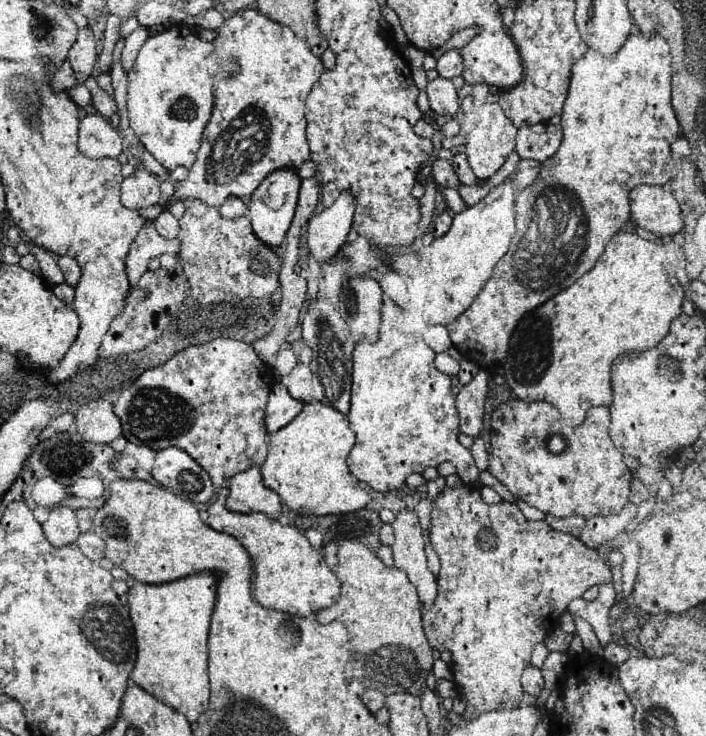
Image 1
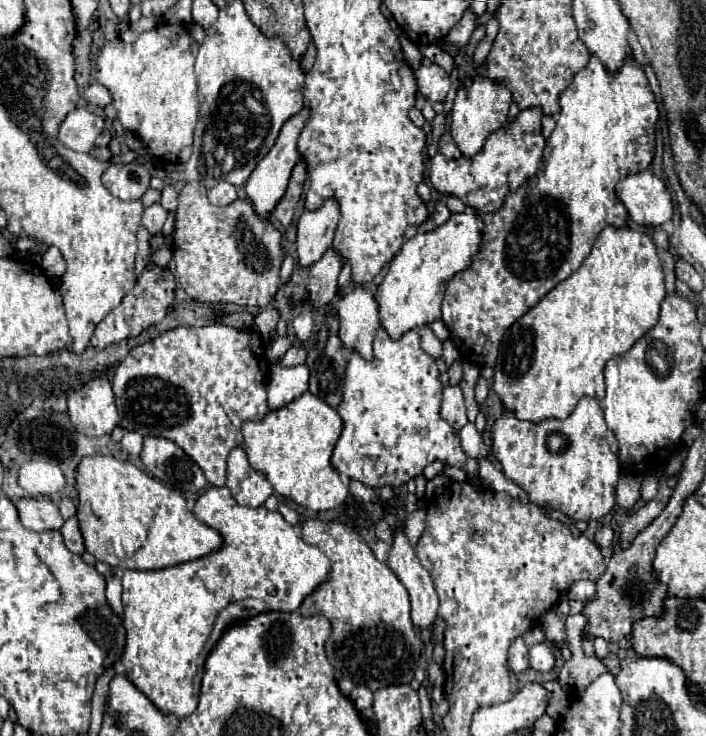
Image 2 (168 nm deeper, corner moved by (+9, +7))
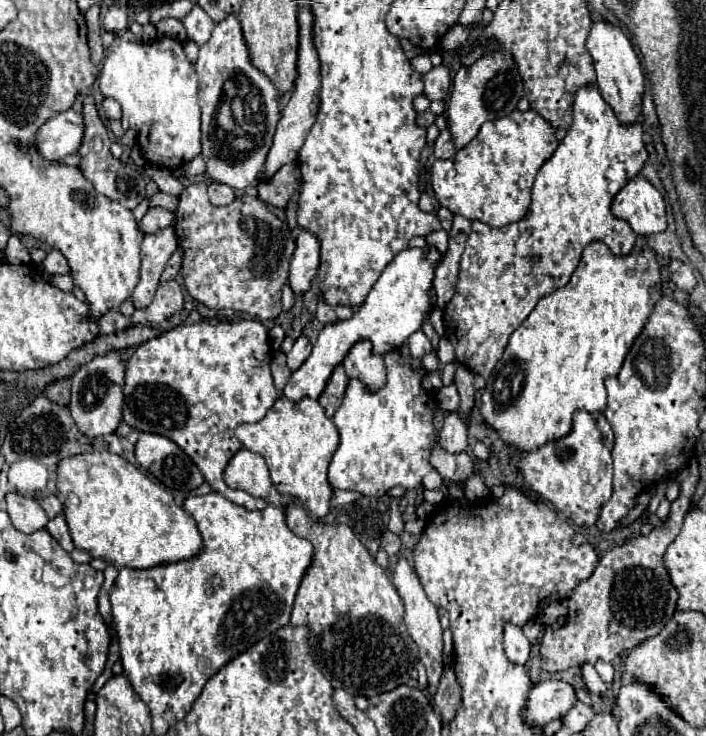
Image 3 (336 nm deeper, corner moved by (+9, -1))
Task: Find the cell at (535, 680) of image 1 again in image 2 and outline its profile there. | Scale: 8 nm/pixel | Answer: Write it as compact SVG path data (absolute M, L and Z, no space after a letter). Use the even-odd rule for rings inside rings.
M516 638L510 644L510 652L508 652L508 664L512 668L514 674L520 674L524 670L530 668L530 660L528 660L528 648L524 646L522 638Z

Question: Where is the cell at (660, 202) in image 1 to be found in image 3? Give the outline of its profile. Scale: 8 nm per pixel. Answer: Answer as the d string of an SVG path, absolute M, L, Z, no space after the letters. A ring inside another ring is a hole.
M634 176L616 194L612 202L612 214L626 220L638 236L666 230L664 198L644 176Z

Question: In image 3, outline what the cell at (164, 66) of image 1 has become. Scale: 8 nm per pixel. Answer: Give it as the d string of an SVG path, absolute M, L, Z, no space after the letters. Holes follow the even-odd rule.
M118 36L106 48L98 84L104 96L120 102L124 130L138 130L138 146L152 164L174 170L200 154L198 78L178 40L162 38L144 44Z

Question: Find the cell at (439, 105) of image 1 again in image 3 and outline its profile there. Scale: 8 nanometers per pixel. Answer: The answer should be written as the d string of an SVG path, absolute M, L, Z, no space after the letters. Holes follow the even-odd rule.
M436 66L424 74L424 94L428 100L444 100L450 90L450 72L446 66Z

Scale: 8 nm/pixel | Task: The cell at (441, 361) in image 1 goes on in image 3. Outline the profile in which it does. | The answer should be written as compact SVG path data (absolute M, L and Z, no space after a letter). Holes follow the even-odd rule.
M422 330L414 332L414 334L406 340L406 346L408 346L408 350L410 350L410 356L414 356L414 358L420 358L420 356L432 352L432 344L430 344L430 340L426 338L426 334L424 334Z

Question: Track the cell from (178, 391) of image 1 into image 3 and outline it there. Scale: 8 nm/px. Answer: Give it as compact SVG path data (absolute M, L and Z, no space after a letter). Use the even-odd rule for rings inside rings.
M204 318L198 324L180 324L136 348L126 362L126 384L124 384L124 422L142 432L162 434L174 440L200 468L204 480L212 490L224 494L230 502L246 506L248 510L266 508L266 500L254 498L246 492L230 490L224 480L224 468L230 458L242 448L234 436L234 428L244 422L258 422L266 416L274 404L278 390L274 388L270 374L270 338L268 328L260 320L238 320L222 322L216 318Z

